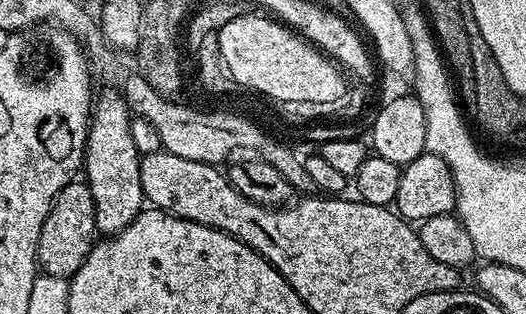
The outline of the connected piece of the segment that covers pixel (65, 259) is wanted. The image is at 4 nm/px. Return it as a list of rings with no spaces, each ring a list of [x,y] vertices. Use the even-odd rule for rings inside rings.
[[[83,180],[69,182],[62,192],[58,192],[52,211],[46,216],[46,224],[42,224],[42,236],[38,240],[36,261],[39,269],[50,276],[58,276],[65,280],[82,268],[86,256],[98,241],[98,231],[94,220],[94,196],[90,196],[90,188]]]

